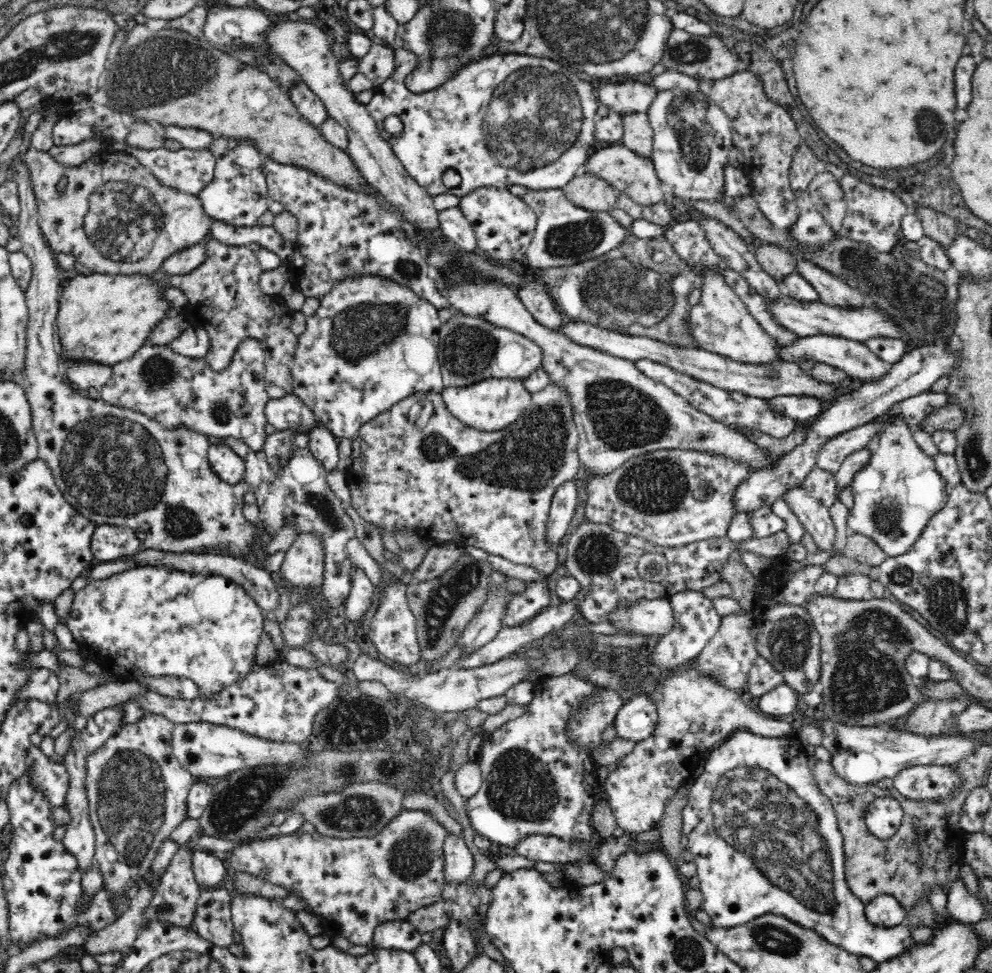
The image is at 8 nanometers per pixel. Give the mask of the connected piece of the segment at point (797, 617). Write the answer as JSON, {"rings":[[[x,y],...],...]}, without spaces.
{"rings":[[[786,554],[773,560],[771,568],[760,578],[760,594],[755,599],[750,613],[756,620],[759,630],[756,638],[756,648],[759,654],[772,662],[778,673],[784,677],[785,684],[790,685],[798,694],[802,695],[808,694],[812,690],[812,686],[819,681],[821,640],[806,607],[778,601],[778,593],[786,574],[786,569],[783,567],[784,555]]]}

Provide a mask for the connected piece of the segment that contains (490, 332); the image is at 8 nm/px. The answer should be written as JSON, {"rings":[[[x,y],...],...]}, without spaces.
{"rings":[[[454,312],[453,317],[441,326],[440,342],[438,344],[438,358],[440,361],[444,387],[470,386],[486,378],[528,378],[534,370],[542,367],[543,352],[538,344],[523,334],[515,333],[507,328],[500,328],[482,318],[466,317],[460,312]]]}

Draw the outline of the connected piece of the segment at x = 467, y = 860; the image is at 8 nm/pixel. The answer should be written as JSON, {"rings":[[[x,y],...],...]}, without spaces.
{"rings":[[[446,830],[442,851],[444,851],[445,882],[464,882],[472,876],[474,858],[464,839]]]}

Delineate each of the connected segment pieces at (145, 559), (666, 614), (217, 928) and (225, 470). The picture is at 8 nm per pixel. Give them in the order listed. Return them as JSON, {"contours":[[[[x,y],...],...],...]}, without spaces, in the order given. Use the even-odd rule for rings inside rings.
{"contours":[[[[142,548],[142,550],[129,559],[133,559],[134,563],[136,563],[134,568],[150,566],[164,568],[171,572],[184,572],[193,576],[222,576],[228,581],[244,587],[247,596],[254,599],[257,606],[268,614],[271,615],[272,611],[277,608],[279,595],[276,590],[277,584],[272,581],[271,574],[266,569],[255,567],[252,563],[238,560],[232,556],[226,556],[218,552],[170,553]]],[[[640,600],[630,610],[618,610],[609,616],[614,626],[624,630],[632,630],[633,634],[666,636],[675,625],[674,608],[670,600]]],[[[221,885],[206,888],[197,903],[194,930],[204,941],[228,949],[236,933],[230,919],[230,894]]],[[[226,443],[210,445],[207,457],[211,469],[224,482],[236,484],[236,482],[245,478],[244,459]]]]}

